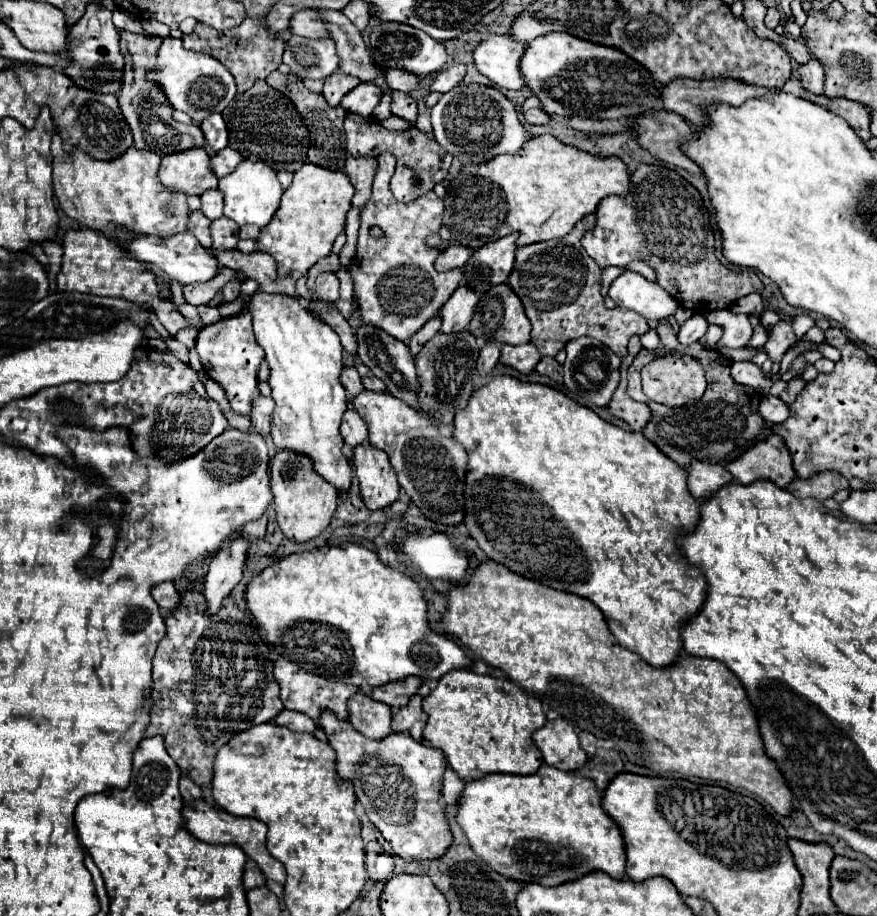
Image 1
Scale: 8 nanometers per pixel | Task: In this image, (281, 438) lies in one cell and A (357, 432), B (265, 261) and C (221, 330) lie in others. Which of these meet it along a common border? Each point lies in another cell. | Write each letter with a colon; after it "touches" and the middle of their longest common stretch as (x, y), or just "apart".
A: touches (340, 426)
B: touches (278, 293)
C: touches (254, 334)

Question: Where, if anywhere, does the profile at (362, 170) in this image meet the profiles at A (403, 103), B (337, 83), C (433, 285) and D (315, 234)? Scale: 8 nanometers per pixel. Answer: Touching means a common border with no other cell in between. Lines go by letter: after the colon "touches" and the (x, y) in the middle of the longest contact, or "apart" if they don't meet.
A: apart
B: apart
C: touches (372, 183)
D: touches (352, 185)

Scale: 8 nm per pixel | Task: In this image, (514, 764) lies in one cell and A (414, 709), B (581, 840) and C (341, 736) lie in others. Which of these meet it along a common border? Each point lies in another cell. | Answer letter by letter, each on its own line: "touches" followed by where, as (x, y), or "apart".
A: touches (426, 720)
B: touches (505, 772)
C: touches (440, 751)

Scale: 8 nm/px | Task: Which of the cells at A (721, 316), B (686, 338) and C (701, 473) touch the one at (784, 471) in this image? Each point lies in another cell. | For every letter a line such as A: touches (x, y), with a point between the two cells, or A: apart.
A: apart
B: apart
C: touches (729, 472)

